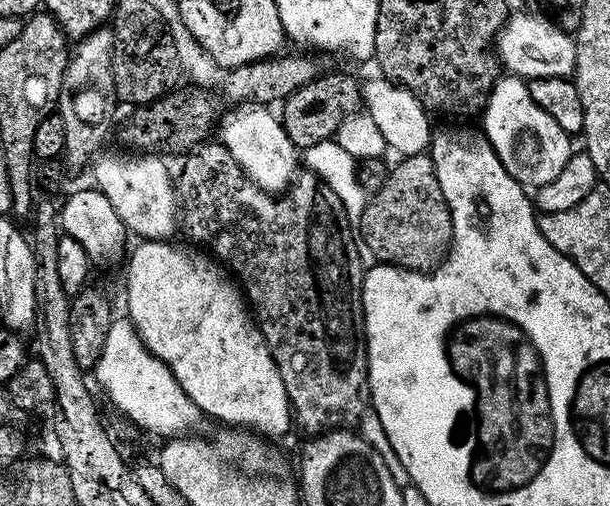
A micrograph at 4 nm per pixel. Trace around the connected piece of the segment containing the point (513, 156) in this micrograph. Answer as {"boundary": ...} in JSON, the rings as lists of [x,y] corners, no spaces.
{"boundary":[[[502,75],[497,78],[480,121],[484,135],[490,140],[500,163],[506,168],[508,175],[512,175],[512,179],[519,181],[523,187],[552,183],[552,179],[556,179],[556,175],[564,171],[572,156],[571,134],[565,133],[560,123],[556,123],[556,119],[552,119],[548,111],[538,106],[536,99],[532,99],[529,84],[521,77]]]}

